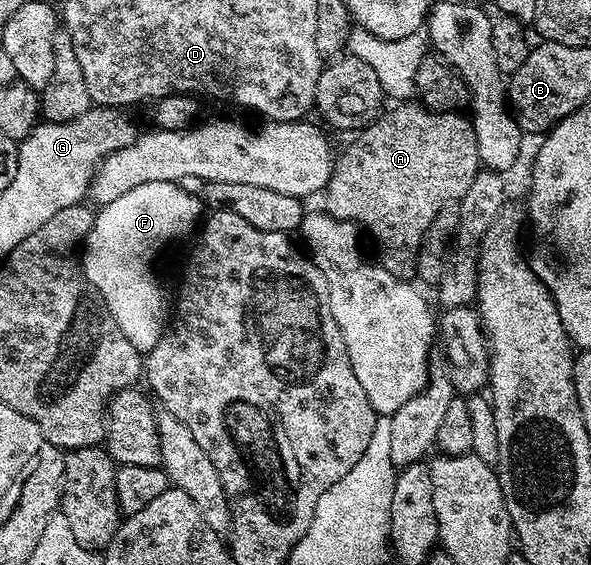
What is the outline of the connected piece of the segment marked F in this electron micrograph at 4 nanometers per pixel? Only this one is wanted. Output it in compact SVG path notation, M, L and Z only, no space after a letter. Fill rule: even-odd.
M151 182L130 188L130 192L99 207L95 213L96 223L90 228L82 250L82 269L110 316L114 316L118 328L122 328L126 340L138 351L150 351L158 344L170 318L170 302L164 299L164 290L156 275L156 257L167 242L183 234L191 235L197 229L202 218L200 210L201 199L180 184Z

